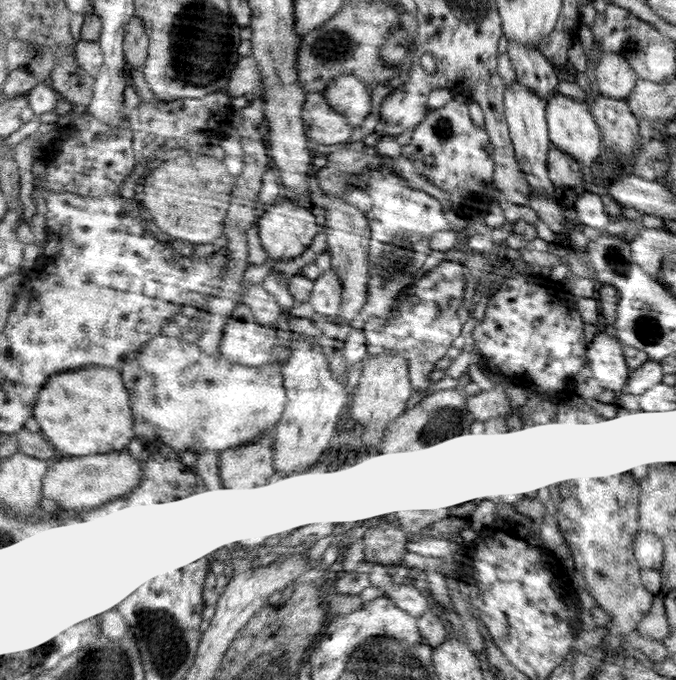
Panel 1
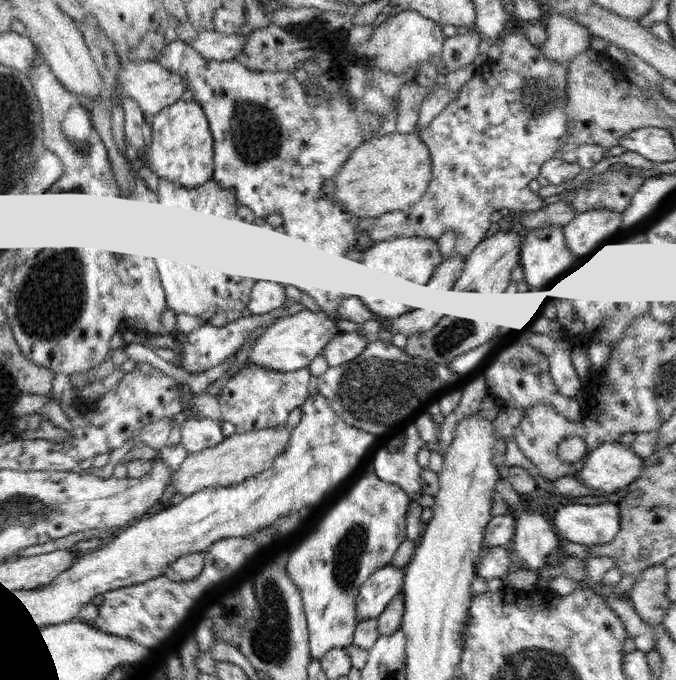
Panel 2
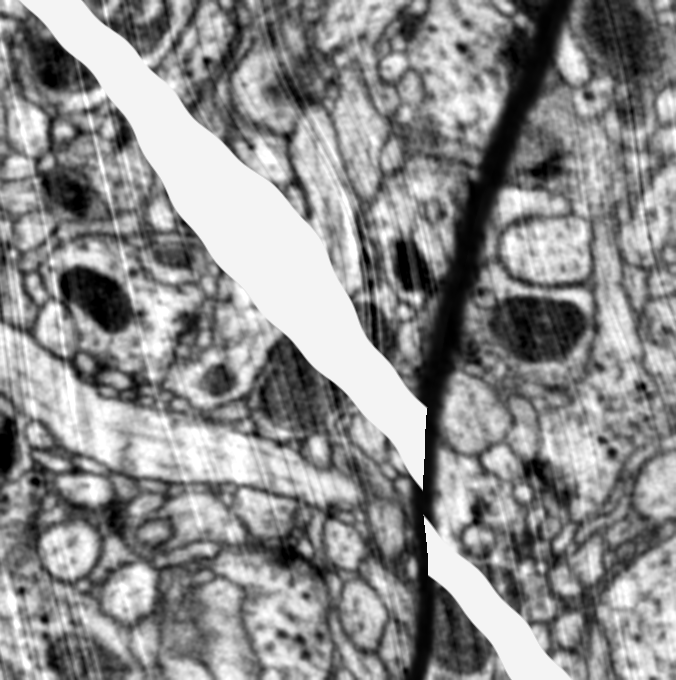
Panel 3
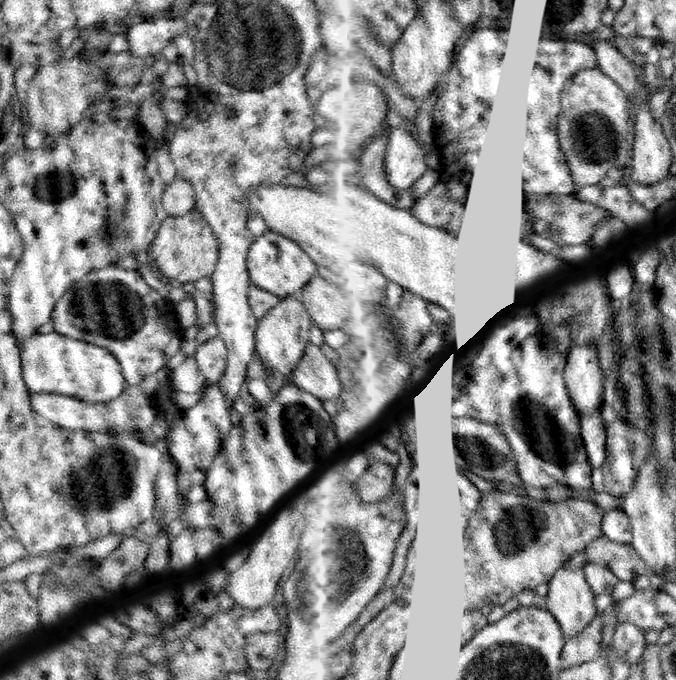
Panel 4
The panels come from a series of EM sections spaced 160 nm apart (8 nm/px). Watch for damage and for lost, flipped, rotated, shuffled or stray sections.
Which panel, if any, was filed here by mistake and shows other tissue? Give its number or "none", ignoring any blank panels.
none

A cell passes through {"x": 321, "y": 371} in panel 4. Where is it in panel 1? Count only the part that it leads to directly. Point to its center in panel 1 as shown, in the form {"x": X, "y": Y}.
{"x": 327, "y": 299}

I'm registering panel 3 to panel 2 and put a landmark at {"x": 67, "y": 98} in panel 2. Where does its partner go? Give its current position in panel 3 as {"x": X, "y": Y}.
{"x": 626, "y": 124}

